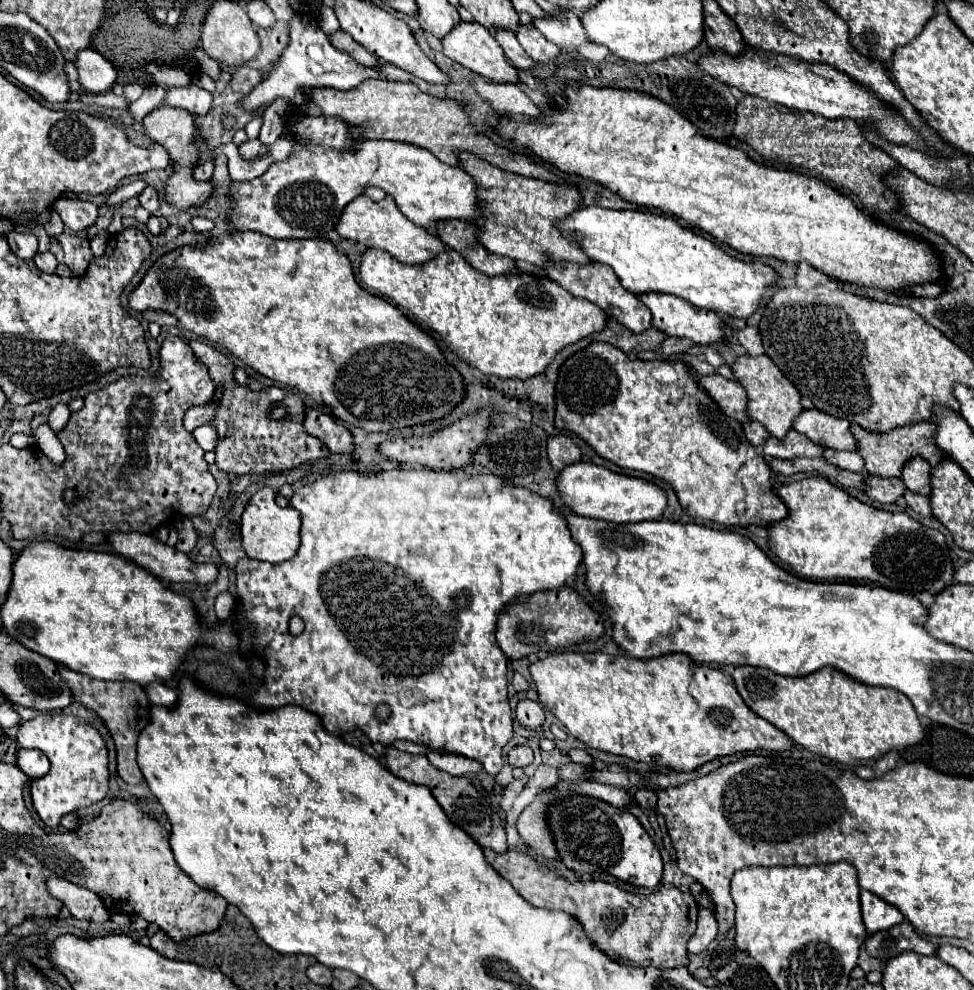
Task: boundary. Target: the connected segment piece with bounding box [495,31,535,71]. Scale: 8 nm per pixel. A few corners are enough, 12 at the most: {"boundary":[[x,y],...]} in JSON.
{"boundary":[[511,31],[495,39],[517,69],[533,71],[535,61],[523,51]]}

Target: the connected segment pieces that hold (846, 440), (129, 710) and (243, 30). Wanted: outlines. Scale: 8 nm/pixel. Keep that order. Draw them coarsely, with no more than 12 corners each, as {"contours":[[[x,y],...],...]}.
{"contours":[[[819,409],[803,411],[793,429],[817,445],[855,451],[847,419]],[[59,667],[73,699],[103,719],[117,773],[143,783],[137,735],[149,721],[139,683],[91,679]],[[217,1],[201,45],[221,67],[257,57],[259,37],[245,7]]]}

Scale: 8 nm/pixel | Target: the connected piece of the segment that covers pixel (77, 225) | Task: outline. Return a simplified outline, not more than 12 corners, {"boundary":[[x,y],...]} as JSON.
{"boundary":[[57,199],[53,211],[71,231],[97,219],[95,203]]}

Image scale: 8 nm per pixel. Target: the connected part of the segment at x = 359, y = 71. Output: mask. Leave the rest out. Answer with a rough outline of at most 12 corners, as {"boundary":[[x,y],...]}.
{"boundary":[[293,15],[279,65],[241,99],[247,113],[279,97],[347,91],[379,71],[337,51],[315,21]]}

